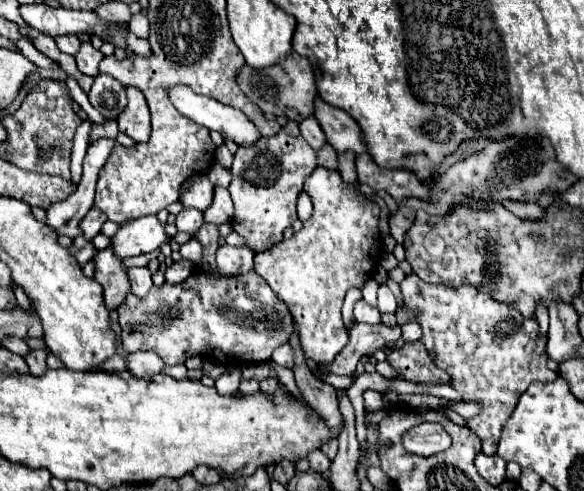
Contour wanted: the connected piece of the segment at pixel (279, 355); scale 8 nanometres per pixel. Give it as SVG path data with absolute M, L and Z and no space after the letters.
M282 345L282 347L278 347L274 353L272 353L272 359L270 361L274 361L276 365L280 365L280 367L292 367L292 363L294 363L294 355L292 355L292 349L288 349L286 345Z

